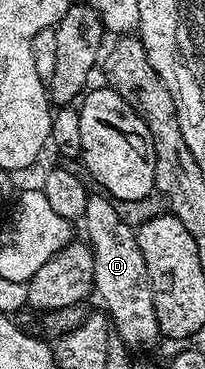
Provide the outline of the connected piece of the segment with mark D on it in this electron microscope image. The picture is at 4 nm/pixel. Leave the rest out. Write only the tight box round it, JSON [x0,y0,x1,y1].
[82,196,161,351]

